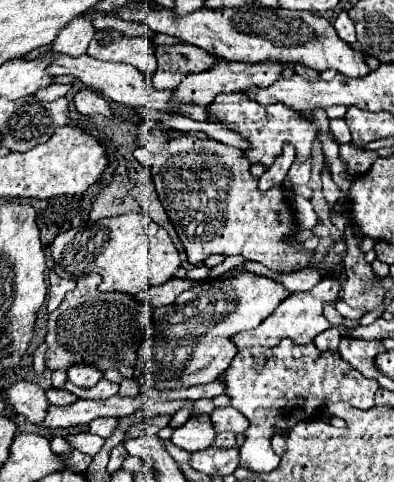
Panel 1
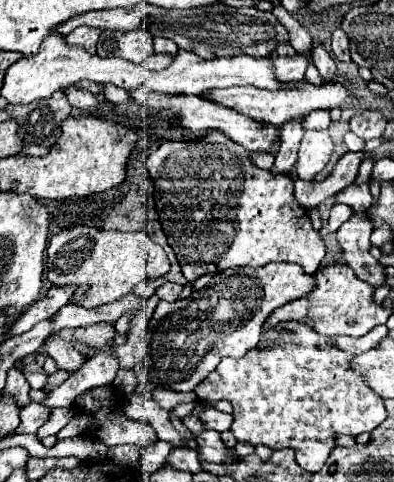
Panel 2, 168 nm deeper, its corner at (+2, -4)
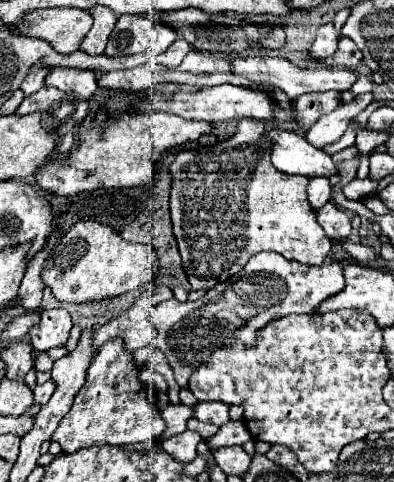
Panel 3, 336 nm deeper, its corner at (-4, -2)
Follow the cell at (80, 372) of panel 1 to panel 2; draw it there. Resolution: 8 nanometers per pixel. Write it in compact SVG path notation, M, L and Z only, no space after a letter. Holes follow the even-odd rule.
M52 334L46 338L44 348L48 352L48 356L52 356L58 364L58 368L64 368L68 372L76 372L84 362L86 356L82 356L70 342L62 340L58 334Z

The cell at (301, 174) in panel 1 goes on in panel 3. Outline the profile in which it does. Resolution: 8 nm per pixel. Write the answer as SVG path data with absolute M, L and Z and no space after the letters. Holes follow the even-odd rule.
M362 94L362 96L356 96L352 102L340 104L332 114L322 116L318 122L312 124L312 128L306 134L306 140L320 150L324 146L338 142L348 128L348 120L356 118L370 104L370 100L372 100L372 94Z

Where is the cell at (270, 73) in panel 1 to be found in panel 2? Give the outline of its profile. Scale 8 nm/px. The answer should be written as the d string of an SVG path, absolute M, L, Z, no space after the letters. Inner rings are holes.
M296 54L292 58L274 58L272 62L276 68L276 76L282 82L298 82L298 80L304 80L306 68L312 62L312 58L304 54Z

